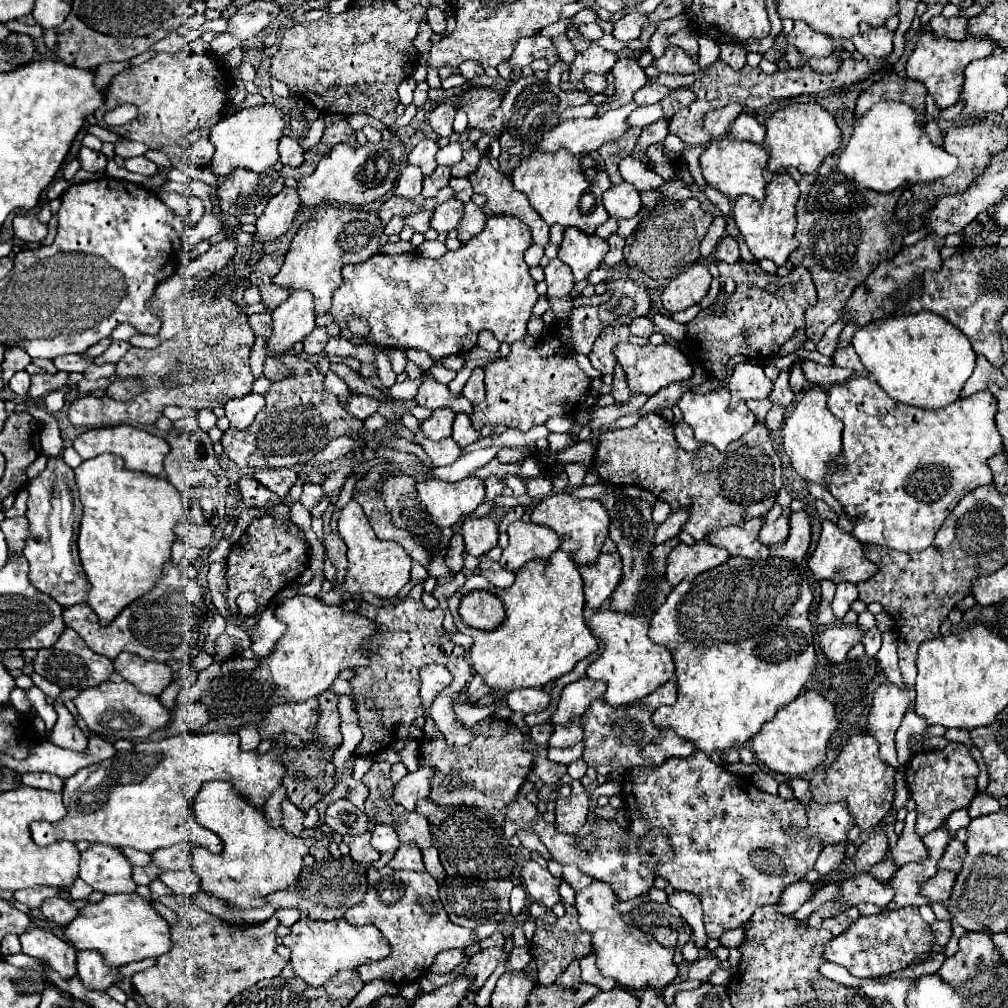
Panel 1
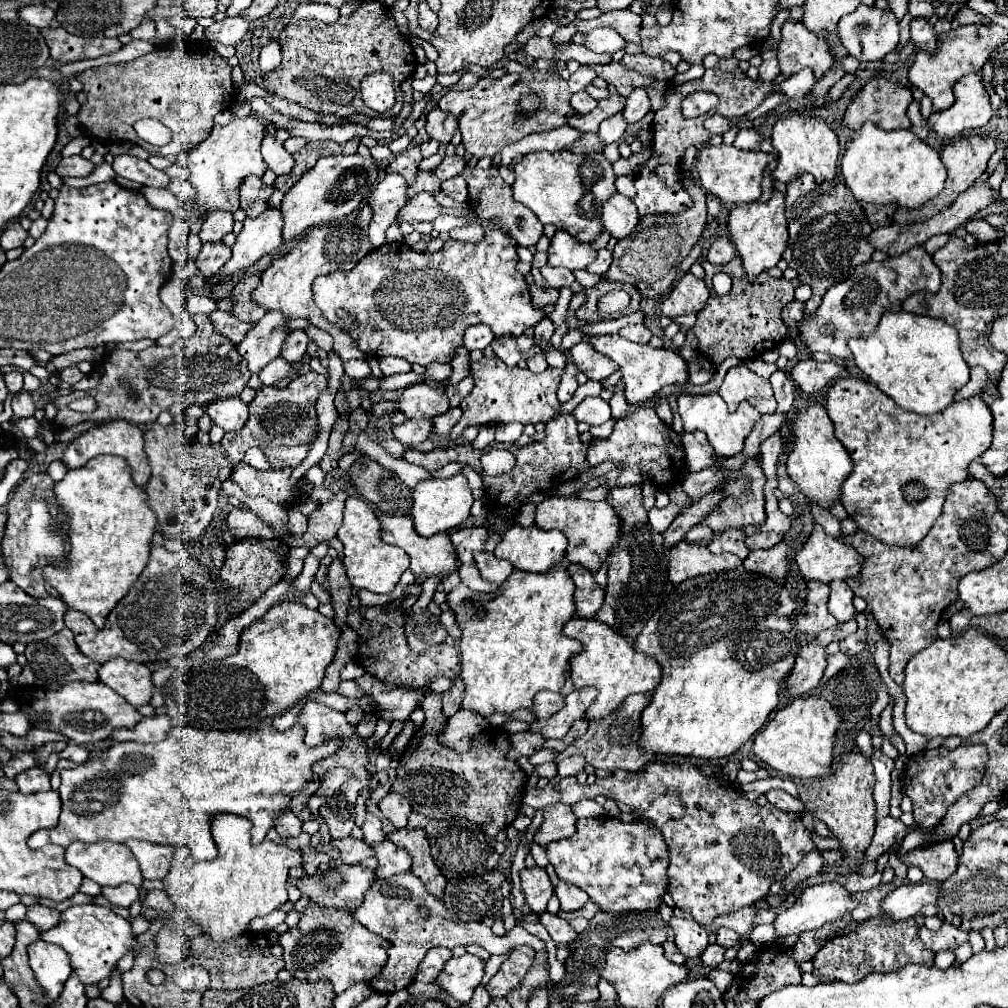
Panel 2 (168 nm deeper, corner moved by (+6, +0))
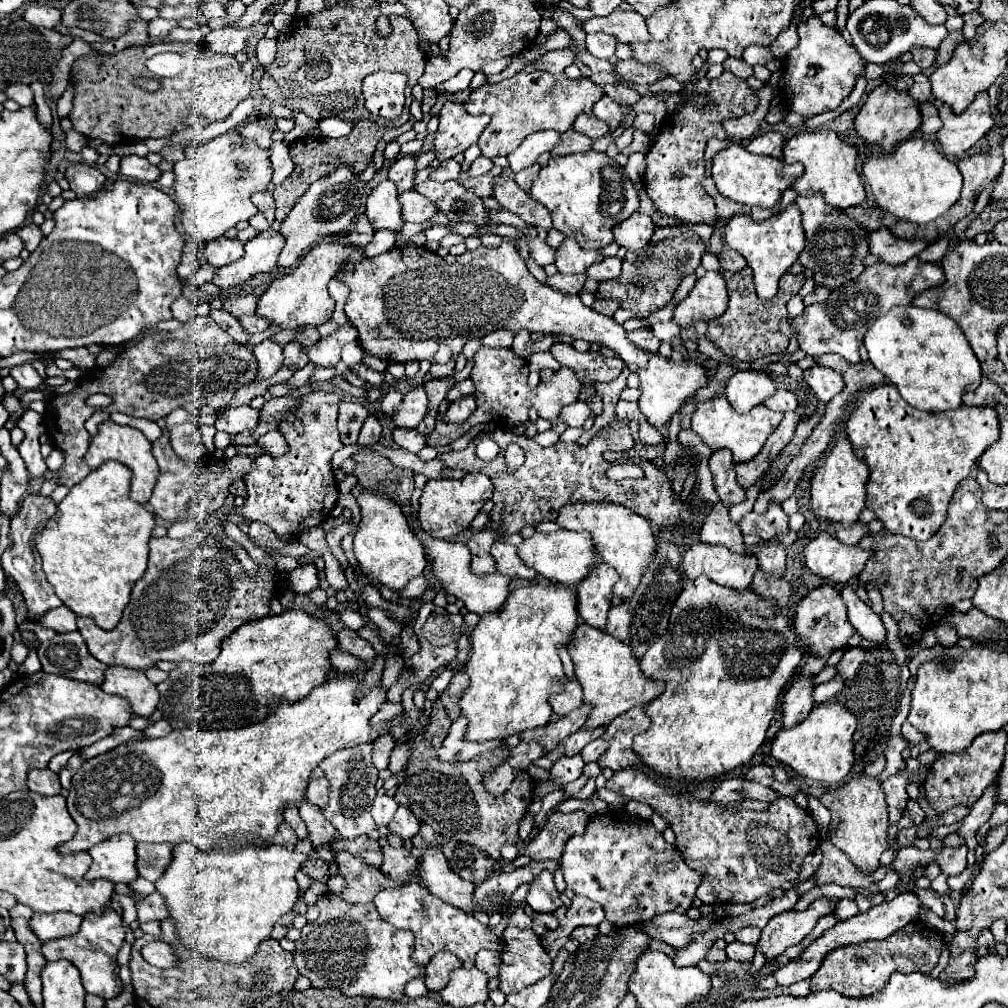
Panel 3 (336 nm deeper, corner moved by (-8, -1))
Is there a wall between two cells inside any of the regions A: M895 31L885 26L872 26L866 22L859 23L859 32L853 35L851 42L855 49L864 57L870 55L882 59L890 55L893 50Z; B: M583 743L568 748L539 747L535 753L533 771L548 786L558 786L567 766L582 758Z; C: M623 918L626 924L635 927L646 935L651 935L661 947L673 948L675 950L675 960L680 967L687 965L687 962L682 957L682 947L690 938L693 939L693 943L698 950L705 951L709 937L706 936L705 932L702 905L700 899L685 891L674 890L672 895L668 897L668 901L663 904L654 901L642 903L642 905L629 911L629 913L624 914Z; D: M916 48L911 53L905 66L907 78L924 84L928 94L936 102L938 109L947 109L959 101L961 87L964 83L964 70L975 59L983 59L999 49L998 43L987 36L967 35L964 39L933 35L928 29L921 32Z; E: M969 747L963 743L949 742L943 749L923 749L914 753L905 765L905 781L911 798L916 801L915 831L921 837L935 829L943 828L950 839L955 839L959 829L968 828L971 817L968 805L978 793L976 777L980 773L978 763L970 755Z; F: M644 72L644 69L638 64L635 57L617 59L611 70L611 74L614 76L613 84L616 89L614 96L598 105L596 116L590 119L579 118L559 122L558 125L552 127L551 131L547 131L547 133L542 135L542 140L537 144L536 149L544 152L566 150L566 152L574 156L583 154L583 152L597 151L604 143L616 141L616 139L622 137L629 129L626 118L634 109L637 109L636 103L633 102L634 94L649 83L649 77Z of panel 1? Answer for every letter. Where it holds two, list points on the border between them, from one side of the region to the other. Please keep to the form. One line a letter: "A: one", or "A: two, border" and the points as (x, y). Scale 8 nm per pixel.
A: one
B: two, border (547, 747), (546, 756), (550, 760), (566, 766)
C: two, border (666, 902), (677, 910), (680, 917), (688, 925), (691, 930), (691, 937)
D: one
E: two, border (966, 808), (962, 807), (954, 810), (943, 821), (940, 825), (941, 827)
F: two, border (632, 102), (627, 102), (617, 108), (607, 110), (600, 116), (596, 116)

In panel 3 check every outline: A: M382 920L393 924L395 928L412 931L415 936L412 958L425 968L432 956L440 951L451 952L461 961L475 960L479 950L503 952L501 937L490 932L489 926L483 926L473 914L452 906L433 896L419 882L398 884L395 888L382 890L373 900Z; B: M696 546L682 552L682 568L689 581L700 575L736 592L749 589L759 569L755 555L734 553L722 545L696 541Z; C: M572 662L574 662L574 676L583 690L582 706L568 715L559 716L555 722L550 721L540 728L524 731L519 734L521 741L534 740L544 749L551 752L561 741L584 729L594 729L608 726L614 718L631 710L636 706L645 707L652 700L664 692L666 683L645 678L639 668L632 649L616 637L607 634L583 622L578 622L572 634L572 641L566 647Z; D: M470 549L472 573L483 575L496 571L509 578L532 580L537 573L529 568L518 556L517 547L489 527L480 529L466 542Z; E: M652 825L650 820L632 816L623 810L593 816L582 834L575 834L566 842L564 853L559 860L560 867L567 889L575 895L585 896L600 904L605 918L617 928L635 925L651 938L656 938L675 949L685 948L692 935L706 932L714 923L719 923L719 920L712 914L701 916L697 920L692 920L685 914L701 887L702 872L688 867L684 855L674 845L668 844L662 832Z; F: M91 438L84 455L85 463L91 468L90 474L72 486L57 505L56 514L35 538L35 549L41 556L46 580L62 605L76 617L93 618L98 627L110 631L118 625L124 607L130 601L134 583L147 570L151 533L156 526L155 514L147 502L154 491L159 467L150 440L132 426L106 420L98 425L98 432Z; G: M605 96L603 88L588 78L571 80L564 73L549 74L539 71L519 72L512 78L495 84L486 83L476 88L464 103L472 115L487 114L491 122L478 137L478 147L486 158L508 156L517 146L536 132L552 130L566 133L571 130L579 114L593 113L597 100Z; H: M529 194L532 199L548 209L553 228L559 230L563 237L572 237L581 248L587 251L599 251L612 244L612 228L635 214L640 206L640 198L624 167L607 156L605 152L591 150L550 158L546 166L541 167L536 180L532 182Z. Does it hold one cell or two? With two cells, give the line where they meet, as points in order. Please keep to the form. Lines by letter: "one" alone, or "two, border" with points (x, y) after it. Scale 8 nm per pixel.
A: one
B: one
C: two, border (583, 703), (591, 705), (583, 726)
D: two, border (499, 538), (490, 547), (496, 570)
E: two, border (684, 914), (676, 911), (665, 911), (649, 919), (638, 920), (634, 924)
F: two, border (91, 469), (108, 460), (122, 463), (131, 475), (129, 496), (146, 505)
G: one
H: one

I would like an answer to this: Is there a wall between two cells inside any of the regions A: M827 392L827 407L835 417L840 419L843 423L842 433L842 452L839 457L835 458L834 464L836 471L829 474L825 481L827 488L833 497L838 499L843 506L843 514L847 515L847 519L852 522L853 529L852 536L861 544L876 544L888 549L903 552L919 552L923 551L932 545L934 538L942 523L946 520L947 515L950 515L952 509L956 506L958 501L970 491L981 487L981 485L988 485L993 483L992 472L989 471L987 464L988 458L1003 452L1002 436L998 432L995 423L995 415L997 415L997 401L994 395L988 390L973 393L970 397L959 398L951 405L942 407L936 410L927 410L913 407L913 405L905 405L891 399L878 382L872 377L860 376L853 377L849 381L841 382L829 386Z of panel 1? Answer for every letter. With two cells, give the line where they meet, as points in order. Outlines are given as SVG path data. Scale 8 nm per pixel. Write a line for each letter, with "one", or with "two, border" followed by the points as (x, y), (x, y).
A: one

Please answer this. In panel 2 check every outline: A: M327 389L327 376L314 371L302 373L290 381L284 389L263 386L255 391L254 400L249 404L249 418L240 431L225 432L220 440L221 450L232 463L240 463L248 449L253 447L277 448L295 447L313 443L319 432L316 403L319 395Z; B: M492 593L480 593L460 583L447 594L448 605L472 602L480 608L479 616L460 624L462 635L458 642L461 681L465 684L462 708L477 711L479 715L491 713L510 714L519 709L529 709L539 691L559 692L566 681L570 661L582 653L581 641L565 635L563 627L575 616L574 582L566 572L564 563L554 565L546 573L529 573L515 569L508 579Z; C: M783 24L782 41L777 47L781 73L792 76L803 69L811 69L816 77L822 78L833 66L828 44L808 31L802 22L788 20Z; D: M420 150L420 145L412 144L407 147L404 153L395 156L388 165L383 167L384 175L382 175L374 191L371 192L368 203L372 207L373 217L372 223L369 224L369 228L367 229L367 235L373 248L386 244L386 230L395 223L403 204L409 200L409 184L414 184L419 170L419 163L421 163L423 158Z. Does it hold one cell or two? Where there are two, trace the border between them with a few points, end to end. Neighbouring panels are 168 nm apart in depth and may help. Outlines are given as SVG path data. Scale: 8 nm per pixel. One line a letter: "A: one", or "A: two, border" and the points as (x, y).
A: one
B: one
C: one
D: two, border (384, 173), (399, 173), (408, 184)

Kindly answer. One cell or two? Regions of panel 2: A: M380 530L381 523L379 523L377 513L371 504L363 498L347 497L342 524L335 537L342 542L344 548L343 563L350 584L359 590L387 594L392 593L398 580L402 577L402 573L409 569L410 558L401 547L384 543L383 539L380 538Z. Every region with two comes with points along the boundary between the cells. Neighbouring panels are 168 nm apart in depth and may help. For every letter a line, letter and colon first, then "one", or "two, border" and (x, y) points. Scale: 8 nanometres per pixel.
A: one

